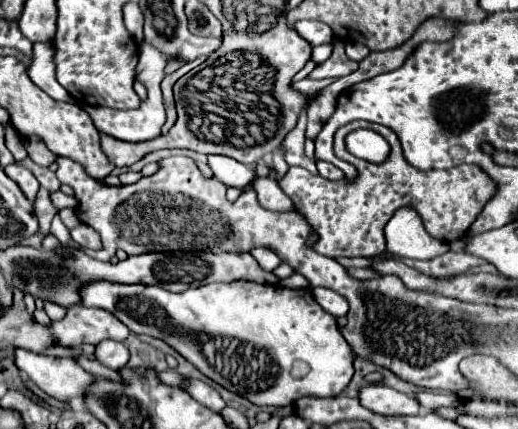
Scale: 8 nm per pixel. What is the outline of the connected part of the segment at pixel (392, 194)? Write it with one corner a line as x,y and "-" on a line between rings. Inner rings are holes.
357,120
357,122
349,122
349,124
341,126
335,132
333,149
337,157
354,157
358,176
357,182
351,182
351,186
345,184
343,180
339,180
339,182
323,180
323,178
303,170
303,168
299,168
299,166
291,166
287,170
287,174
279,180
279,186
283,188
283,192
293,200
293,206
307,218
307,222
313,226
313,230
319,236
319,240
313,244
313,250
323,254
323,256
329,256
329,258
339,258
339,256
377,256
377,254
381,254
383,252
383,242
385,242
383,240
383,228
391,220
395,210
403,208
403,206
413,208
423,218
423,224
425,224
427,232
433,238
439,238
443,242
459,240
459,238
463,238
467,234
469,226
475,222
475,218
479,216
479,212
483,210
483,206
487,204
487,200
495,192
495,182
489,180
489,176
485,176
483,170
475,168
473,164
461,164
461,166
455,166
455,168
449,168
449,170
429,170
429,172
413,168
403,158
401,144
399,144
399,138
395,136
395,132
391,132
385,126
367,122
367,120
-
357,128
369,128
369,130
377,132
377,134
381,134
389,142
391,152
389,152
385,162
373,164
373,162
367,162
367,160
361,160
361,158
356,159
355,156
347,151
345,136
349,132
357,130

